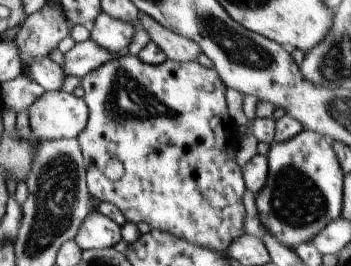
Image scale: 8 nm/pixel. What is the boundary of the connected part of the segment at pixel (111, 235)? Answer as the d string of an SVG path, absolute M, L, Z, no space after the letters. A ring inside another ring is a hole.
M94 210L83 219L73 242L82 250L99 250L115 247L121 240L121 227Z

